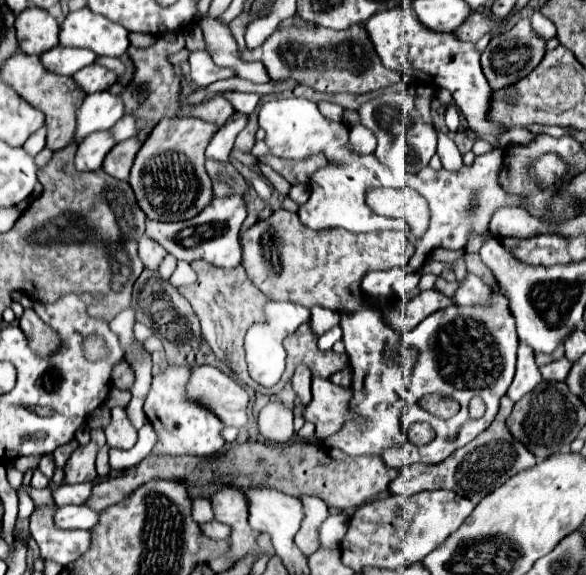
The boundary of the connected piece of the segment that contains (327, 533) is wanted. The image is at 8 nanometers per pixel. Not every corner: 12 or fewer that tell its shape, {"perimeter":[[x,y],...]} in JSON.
{"perimeter":[[332,513],[320,527],[322,547],[340,549],[346,513]]}

